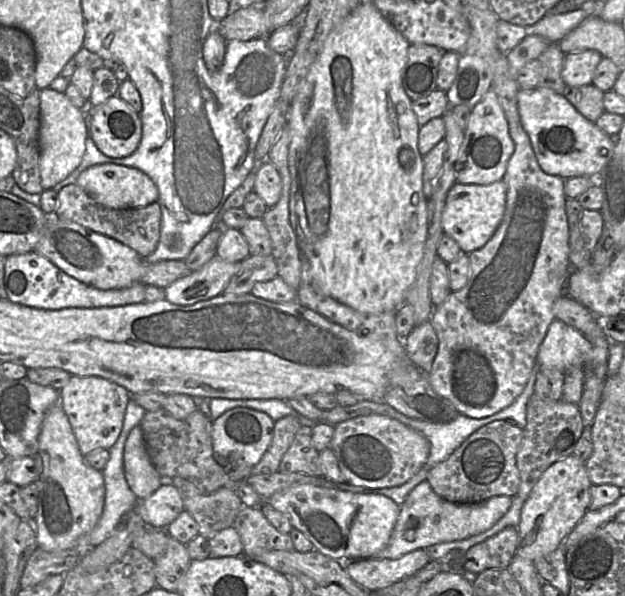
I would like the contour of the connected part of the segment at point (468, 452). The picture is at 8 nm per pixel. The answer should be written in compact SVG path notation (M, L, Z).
M507 420L493 421L472 433L453 454L434 466L427 477L433 491L442 499L456 504L473 504L490 497L516 495L520 473L516 455L524 428Z

